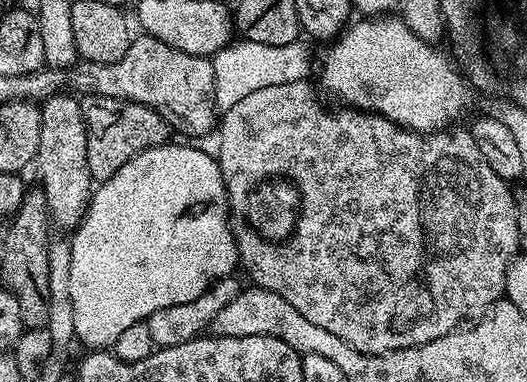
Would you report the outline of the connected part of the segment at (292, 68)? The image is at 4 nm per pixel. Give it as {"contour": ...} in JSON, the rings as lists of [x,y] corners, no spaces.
{"contour":[[[232,41],[212,56],[214,65],[214,95],[216,108],[220,112],[233,109],[237,101],[257,89],[268,85],[285,85],[289,81],[306,80],[311,71],[311,51],[296,41],[289,45],[261,45],[257,41]]]}

